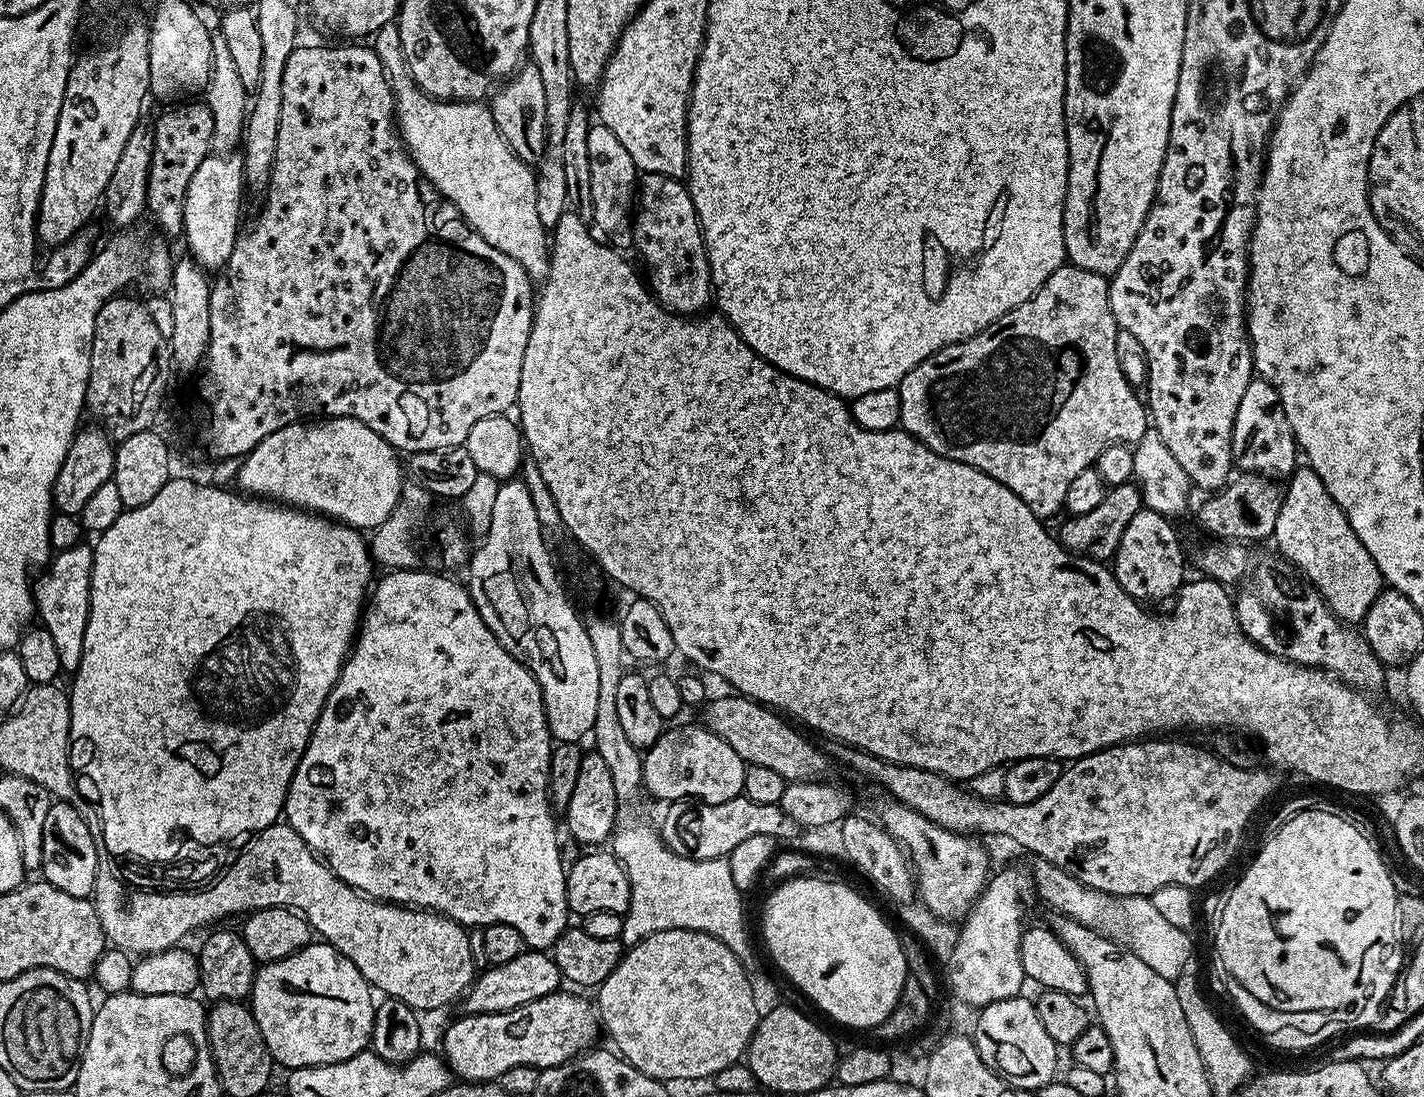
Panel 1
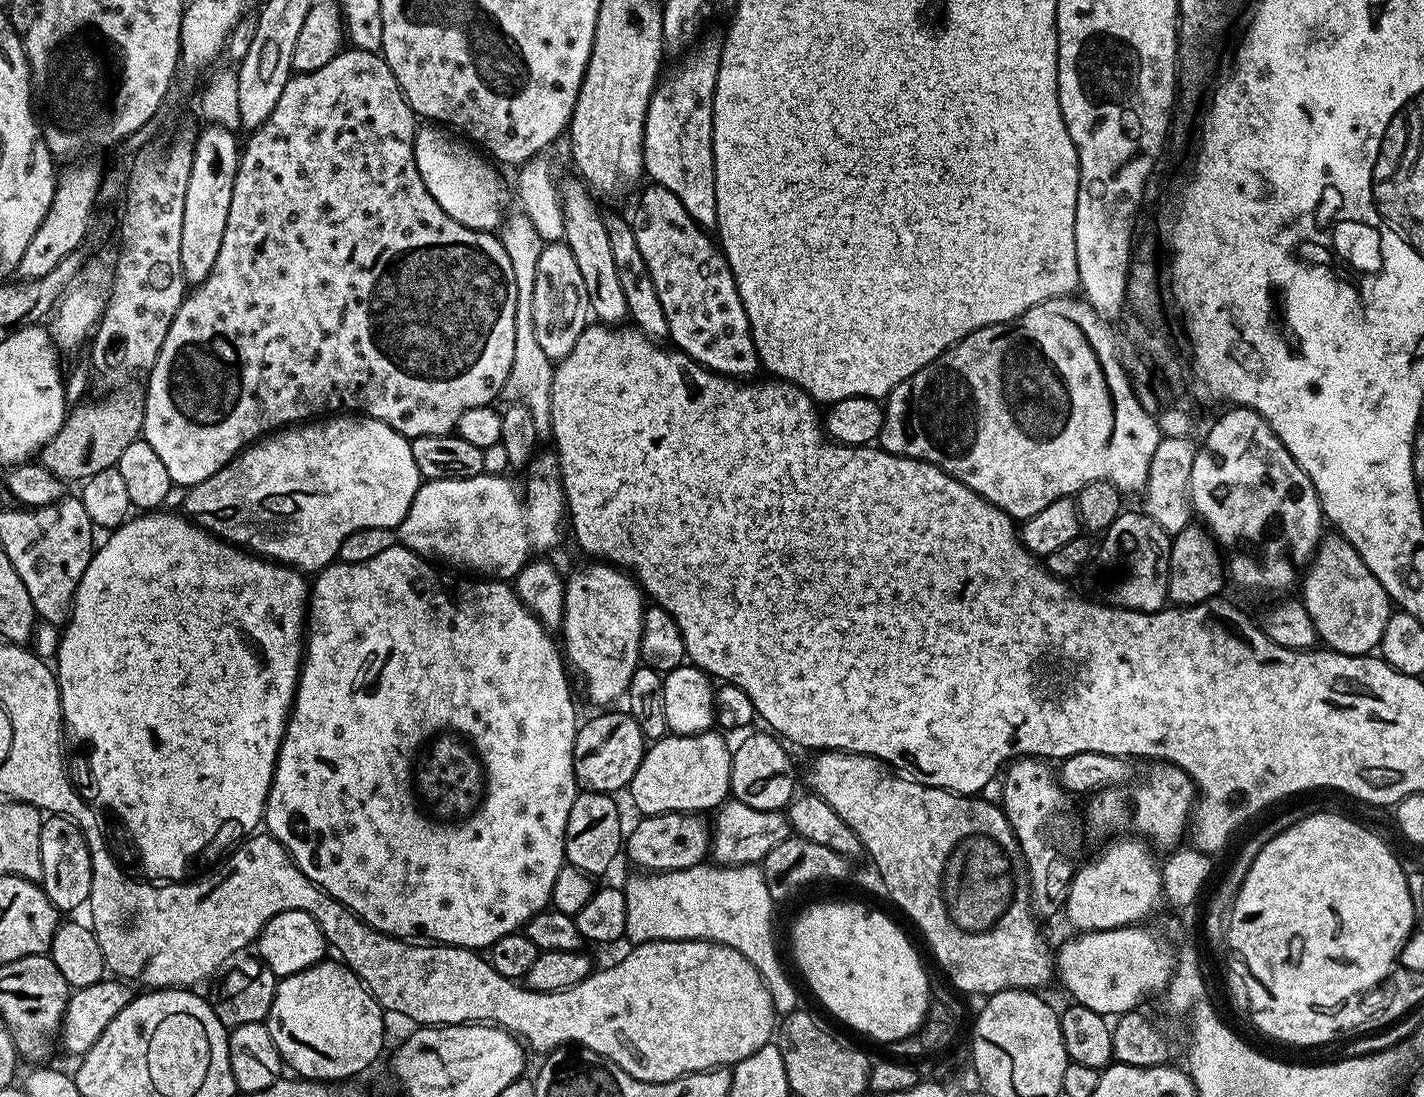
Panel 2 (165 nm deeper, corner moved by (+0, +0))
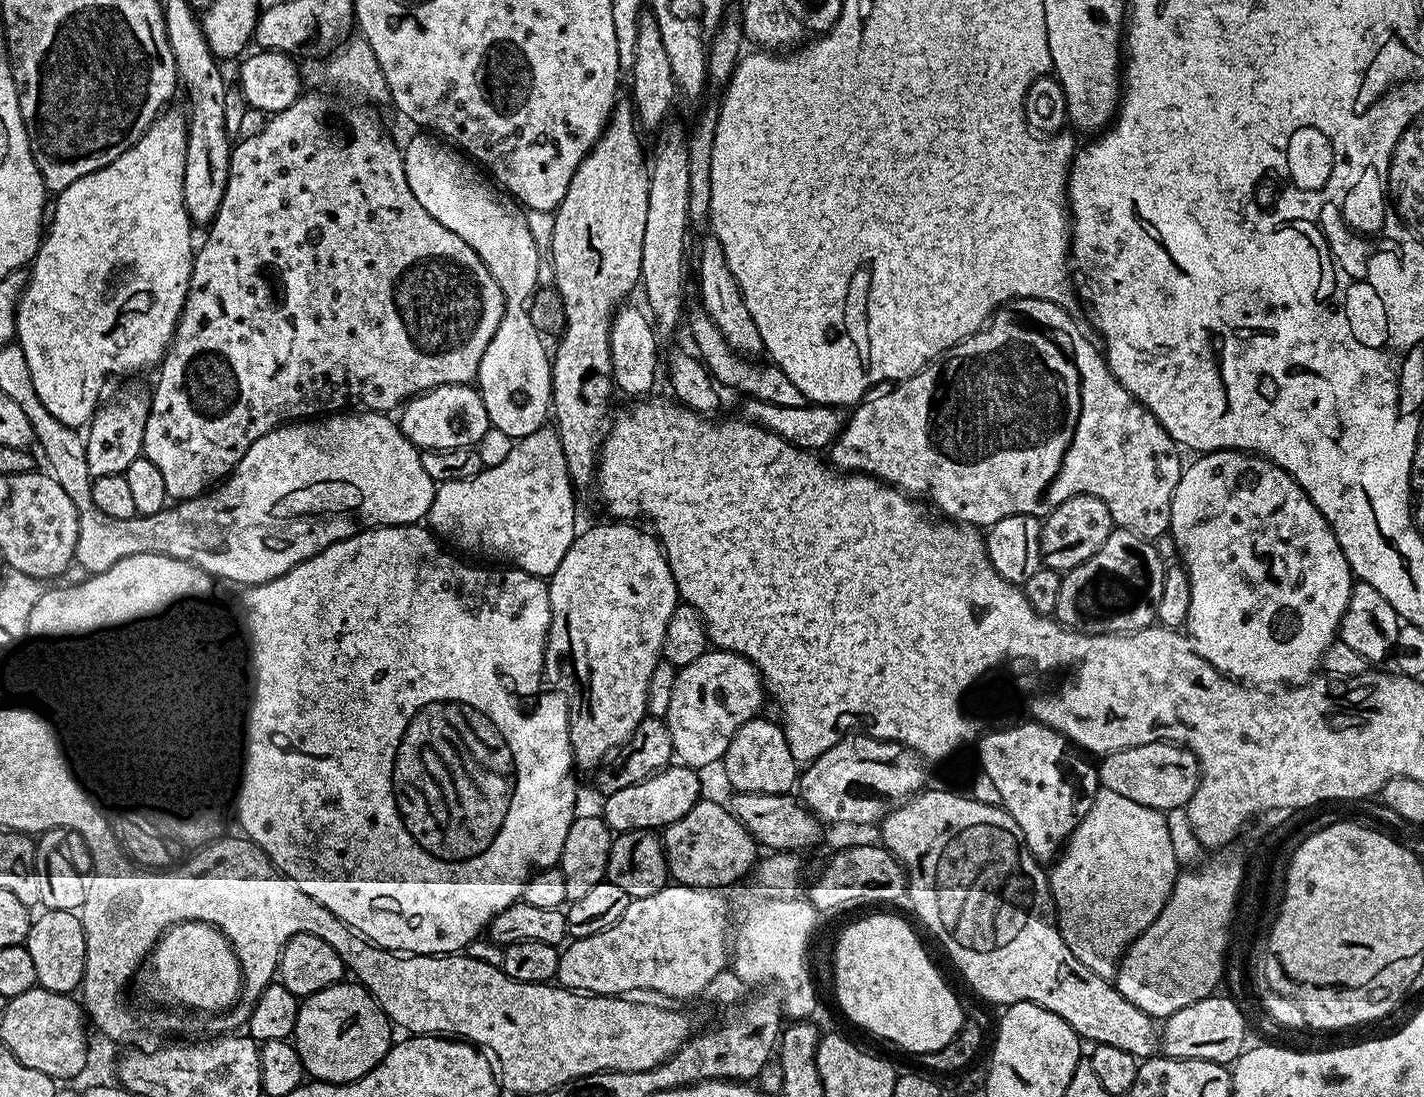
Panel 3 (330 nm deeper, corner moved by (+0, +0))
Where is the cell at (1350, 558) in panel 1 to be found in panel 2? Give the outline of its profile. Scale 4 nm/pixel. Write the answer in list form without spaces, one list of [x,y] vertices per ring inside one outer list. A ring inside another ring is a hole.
[[[1339,534],[1325,535],[1316,554],[1312,557],[1302,576],[1302,599],[1304,609],[1316,627],[1317,637],[1324,640],[1333,652],[1366,656],[1375,653],[1380,647],[1382,630],[1386,630],[1386,622],[1392,617],[1394,605],[1388,599],[1388,592],[1370,574],[1370,566],[1362,562],[1358,550]]]

